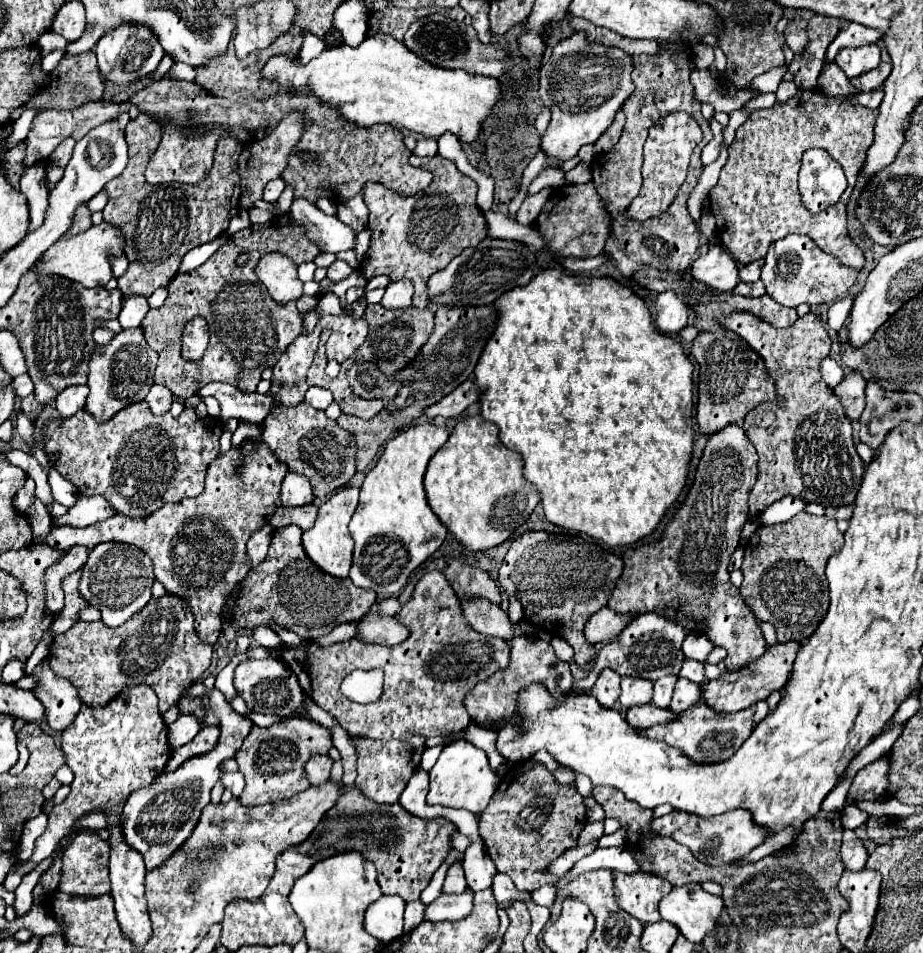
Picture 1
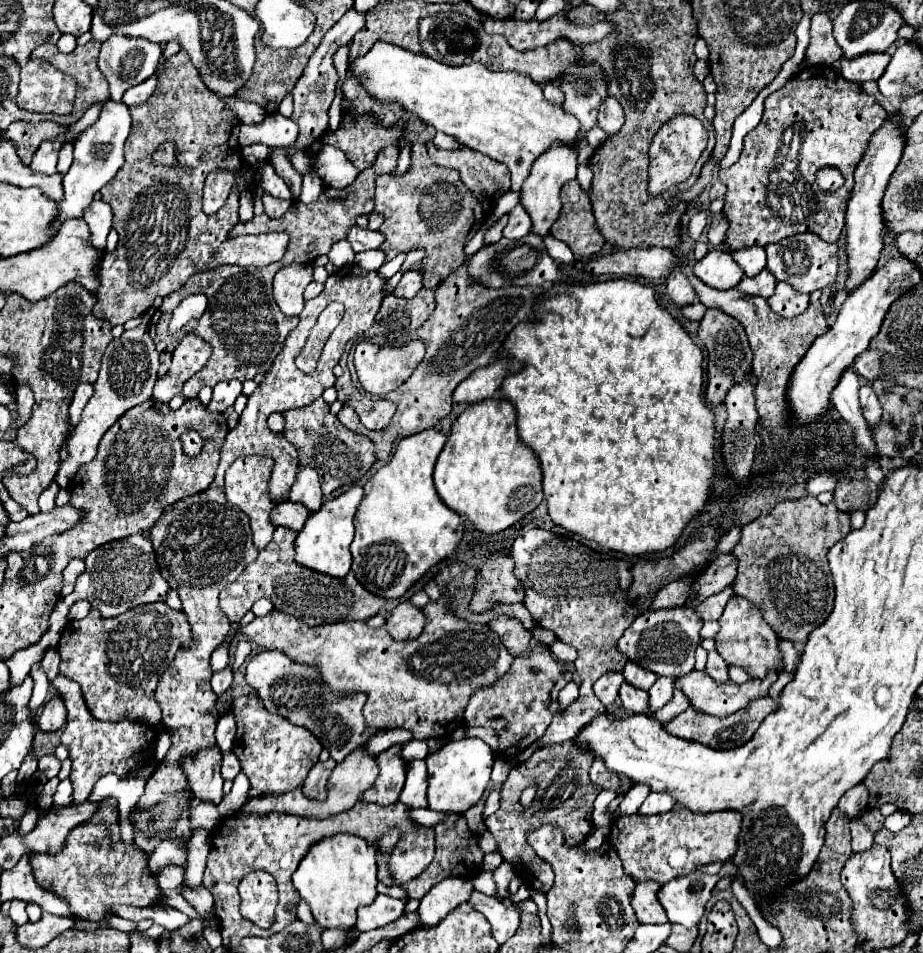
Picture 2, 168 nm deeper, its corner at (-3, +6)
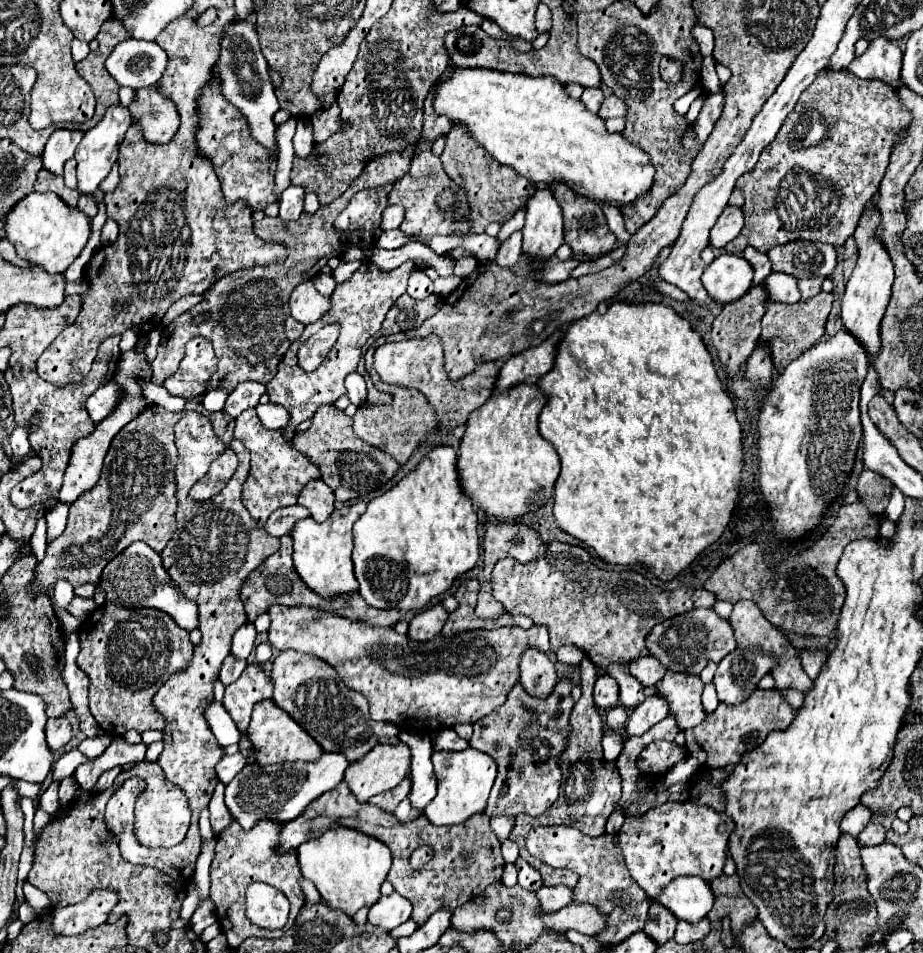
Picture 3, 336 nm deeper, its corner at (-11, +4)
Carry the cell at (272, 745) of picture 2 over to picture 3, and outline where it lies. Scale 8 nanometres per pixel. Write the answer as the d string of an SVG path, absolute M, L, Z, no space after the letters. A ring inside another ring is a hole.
M262 700L254 706L252 722L247 730L252 744L258 748L258 764L274 764L274 762L292 762L292 760L316 760L320 758L322 750L284 710L280 710L272 700Z

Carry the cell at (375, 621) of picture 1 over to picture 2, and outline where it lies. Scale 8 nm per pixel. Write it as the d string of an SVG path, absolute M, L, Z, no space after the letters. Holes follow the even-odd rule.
M408 602L398 604L386 618L384 628L394 640L414 640L424 628L424 614Z

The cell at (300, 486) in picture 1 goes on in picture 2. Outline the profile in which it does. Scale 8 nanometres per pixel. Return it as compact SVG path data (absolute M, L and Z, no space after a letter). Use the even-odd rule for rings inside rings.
M302 468L296 474L296 482L290 488L290 502L304 504L310 512L316 512L322 506L322 490L320 490L320 478L314 468Z

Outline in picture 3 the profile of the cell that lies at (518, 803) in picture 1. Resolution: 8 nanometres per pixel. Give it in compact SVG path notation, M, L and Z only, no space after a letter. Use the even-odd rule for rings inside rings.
M584 656L578 668L580 668L582 696L574 704L574 710L572 710L572 736L570 736L568 748L566 748L566 752L562 756L562 762L570 762L568 802L566 802L566 790L562 786L558 800L544 814L536 816L536 818L526 816L526 814L524 816L516 816L516 826L514 826L512 834L510 834L510 840L520 846L520 856L524 860L528 860L528 864L532 868L540 870L546 886L564 884L564 886L574 888L580 876L576 872L572 872L572 870L564 872L564 870L558 870L558 868L550 868L544 862L532 858L528 854L526 846L524 846L524 838L526 838L528 830L532 830L536 826L548 826L548 824L566 824L566 826L578 828L586 836L602 836L606 820L612 814L616 802L620 800L620 774L618 774L618 768L616 768L614 762L610 762L608 766L604 766L604 756L602 756L602 744L600 742L602 742L602 736L604 736L604 722L602 722L602 718L600 718L600 714L598 714L598 710L594 706L594 700L592 700L592 688L594 688L594 682L598 678L596 666L594 666L594 662L588 656Z

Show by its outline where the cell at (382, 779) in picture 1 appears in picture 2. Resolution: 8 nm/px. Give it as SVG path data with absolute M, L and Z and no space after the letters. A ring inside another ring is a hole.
M394 744L388 750L380 752L376 756L376 764L380 768L380 776L362 794L362 800L380 804L380 806L390 806L398 802L398 796L404 788L406 780L406 762L402 760L402 744Z

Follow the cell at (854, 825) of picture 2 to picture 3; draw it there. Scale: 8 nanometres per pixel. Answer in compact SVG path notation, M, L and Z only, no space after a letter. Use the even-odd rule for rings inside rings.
M870 822L858 836L858 842L862 846L876 846L876 844L882 844L884 842L884 836L886 836L886 830L882 824L878 822Z

